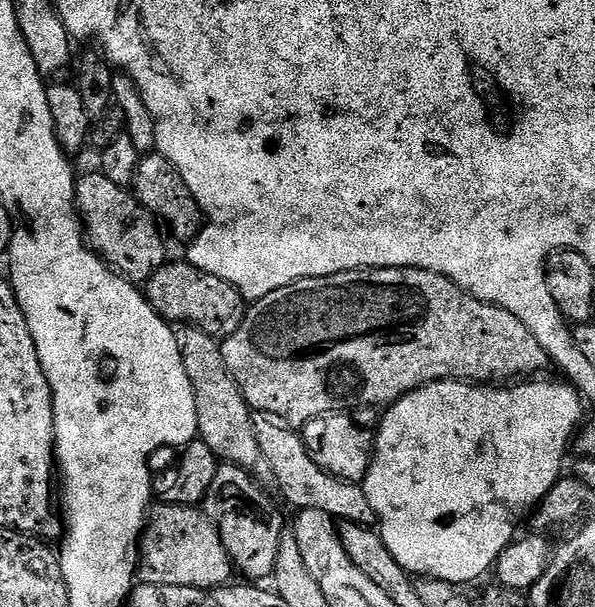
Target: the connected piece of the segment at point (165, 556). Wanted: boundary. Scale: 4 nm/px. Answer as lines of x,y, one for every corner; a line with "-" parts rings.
156,504
147,514
147,525
142,531
139,542
139,567
137,577
144,585
161,587
193,587
204,591
222,589
232,580
233,566
221,543
218,527
211,522
202,508
194,505

